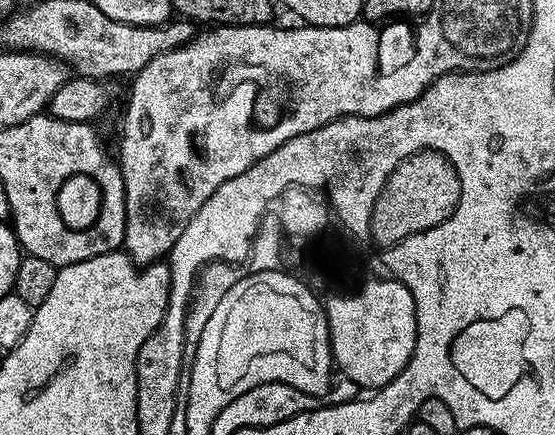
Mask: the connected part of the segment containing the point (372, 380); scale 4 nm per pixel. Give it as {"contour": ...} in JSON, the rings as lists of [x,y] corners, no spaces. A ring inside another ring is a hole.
{"contour":[[[375,277],[375,279],[370,279],[361,284],[361,287],[359,290],[349,295],[347,293],[334,293],[331,294],[334,295],[331,297],[330,300],[326,299],[324,303],[324,308],[326,310],[326,317],[327,317],[327,323],[328,323],[328,334],[329,334],[329,340],[328,345],[333,351],[333,357],[334,357],[334,364],[337,367],[337,370],[341,370],[343,375],[350,381],[352,381],[354,384],[364,388],[368,389],[367,391],[375,391],[382,387],[386,387],[387,384],[389,384],[391,381],[397,377],[400,372],[403,371],[404,365],[407,364],[409,354],[411,351],[411,344],[413,344],[414,340],[414,313],[413,313],[413,307],[411,306],[410,297],[406,294],[406,291],[402,290],[402,287],[399,286],[399,284],[396,284],[395,281],[388,281],[386,279],[383,279],[381,277]]]}

